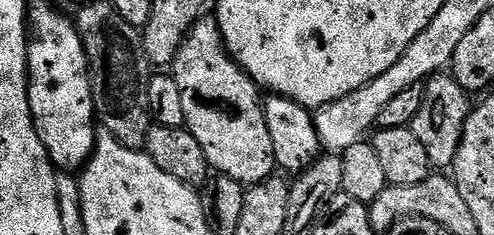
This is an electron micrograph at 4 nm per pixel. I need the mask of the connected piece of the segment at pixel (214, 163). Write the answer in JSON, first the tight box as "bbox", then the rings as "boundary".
{"bbox":[173,16,277,188],"boundary":[[[200,16],[191,26],[173,63],[175,87],[179,90],[178,109],[181,118],[184,118],[182,121],[186,130],[197,136],[197,144],[201,144],[201,152],[205,152],[208,167],[216,175],[224,174],[237,180],[244,188],[250,188],[272,177],[277,170],[273,140],[269,140],[269,128],[265,128],[261,90],[256,79],[250,78],[227,51],[225,34],[219,28],[218,17],[207,17]]]}

